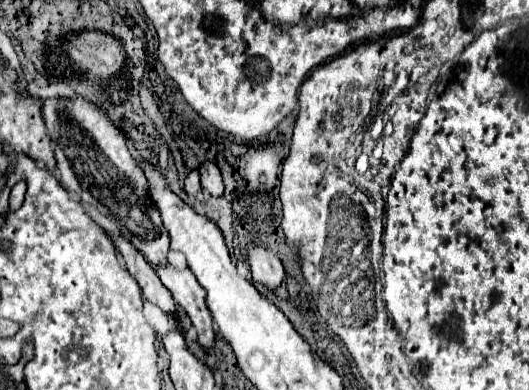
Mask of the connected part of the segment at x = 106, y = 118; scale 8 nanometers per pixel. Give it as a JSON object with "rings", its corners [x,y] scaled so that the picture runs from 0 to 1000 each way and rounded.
{"rings":[[[151,244],[106,249],[106,254],[83,254],[83,269],[79,269],[87,336],[98,356],[98,382],[102,382],[106,413],[110,413],[110,433],[117,444],[117,479],[125,490],[132,490],[136,500],[144,500],[155,521],[178,526],[193,551],[219,567],[231,603],[280,664],[280,674],[318,679],[318,669],[314,669],[314,649],[321,638],[318,592],[310,587],[302,546],[280,500],[280,464],[272,454],[272,438],[265,433],[257,408],[250,418],[250,392],[238,372],[242,356],[238,356],[234,336],[208,305],[208,295],[197,279],[170,264],[166,254],[159,254],[159,264],[147,264],[151,254],[159,254],[159,249],[151,249]]]}

